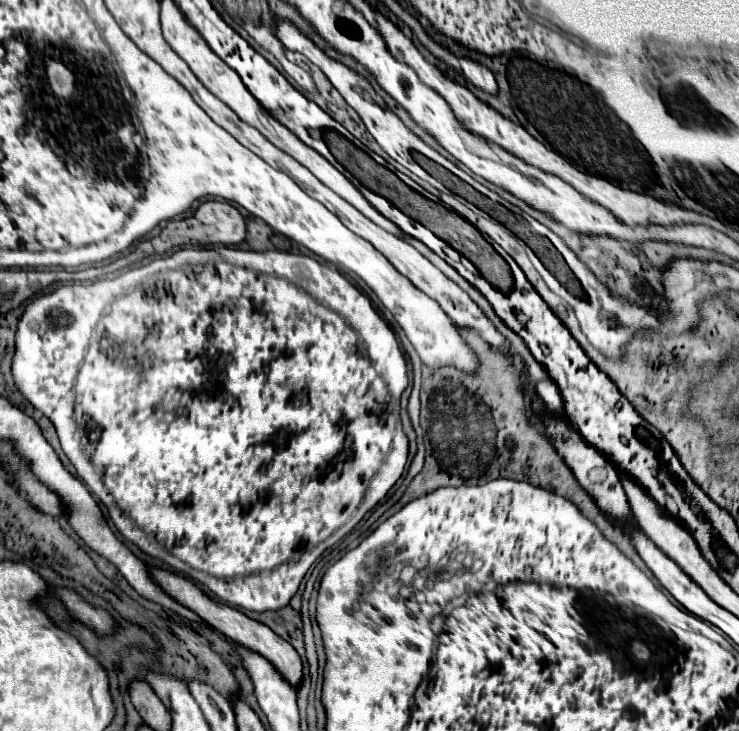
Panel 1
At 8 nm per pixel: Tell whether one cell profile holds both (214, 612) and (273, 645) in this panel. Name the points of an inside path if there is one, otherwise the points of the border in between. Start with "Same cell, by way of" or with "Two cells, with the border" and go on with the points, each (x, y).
Same cell, by way of (260, 632)

